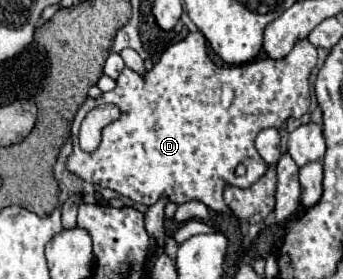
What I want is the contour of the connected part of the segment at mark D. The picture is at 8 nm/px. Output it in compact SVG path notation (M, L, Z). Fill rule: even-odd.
M200 31L188 33L186 39L182 39L182 41L178 41L178 43L173 43L164 51L162 57L160 57L160 61L158 61L150 71L146 71L146 73L134 73L132 69L126 67L126 69L120 73L120 77L116 79L116 89L114 89L114 91L108 91L108 93L104 93L104 95L98 97L98 99L88 97L88 99L84 101L84 105L78 109L78 113L76 113L74 121L72 121L72 143L74 143L74 151L72 151L72 155L68 157L66 167L68 167L70 173L78 175L80 179L84 179L84 181L88 181L88 183L92 183L92 185L108 187L108 189L116 191L118 195L132 199L132 201L138 203L138 205L150 207L150 205L154 205L154 201L160 201L162 197L166 197L168 201L172 201L172 203L176 203L176 205L182 205L182 203L188 203L188 201L202 201L210 211L222 213L222 215L230 215L230 209L228 209L228 205L224 203L224 189L226 189L226 185L232 185L232 187L250 187L250 185L254 185L254 183L266 173L266 169L268 169L268 165L264 163L264 159L260 157L260 153L254 149L254 139L256 139L256 135L258 135L262 129L268 129L268 127L280 129L282 123L286 123L286 119L290 119L290 117L300 119L304 113L308 113L308 109L310 109L310 81L308 81L308 79L310 79L310 71L316 67L316 59L318 59L318 57L316 57L316 47L314 47L308 39L302 39L302 41L298 41L298 43L294 45L294 49L292 49L284 59L278 59L278 61L258 59L258 61L250 61L250 63L244 63L244 65L238 65L238 67L218 67L218 65L210 59L210 55L206 53L206 39L204 39L204 35L202 35ZM96 103L116 103L116 105L120 107L122 115L120 115L118 121L114 121L112 125L108 125L108 127L102 131L102 141L100 141L98 149L92 151L92 153L88 153L88 151L82 151L80 145L78 145L78 129L80 129L80 123L82 123L82 119L86 117L86 113L88 113L92 107L96 107ZM238 165L244 165L244 167L246 167L246 173L244 173L242 177L236 175L236 167L238 167Z

